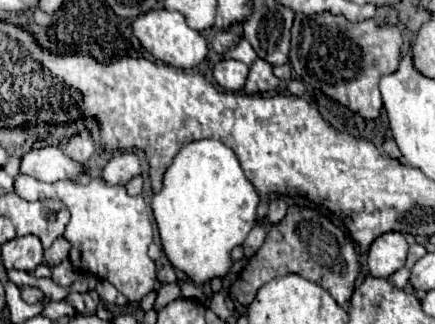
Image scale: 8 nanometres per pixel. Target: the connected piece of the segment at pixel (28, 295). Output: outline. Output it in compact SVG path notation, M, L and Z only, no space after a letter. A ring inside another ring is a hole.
M20 286L20 294L22 294L22 300L28 302L28 304L36 304L36 302L40 302L44 298L42 290L32 288L32 286Z

